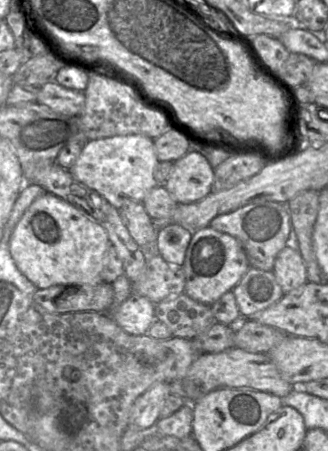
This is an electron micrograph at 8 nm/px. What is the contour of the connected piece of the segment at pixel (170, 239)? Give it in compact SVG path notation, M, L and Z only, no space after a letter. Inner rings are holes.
M168 224L157 232L157 253L169 264L182 266L193 231L179 224Z

